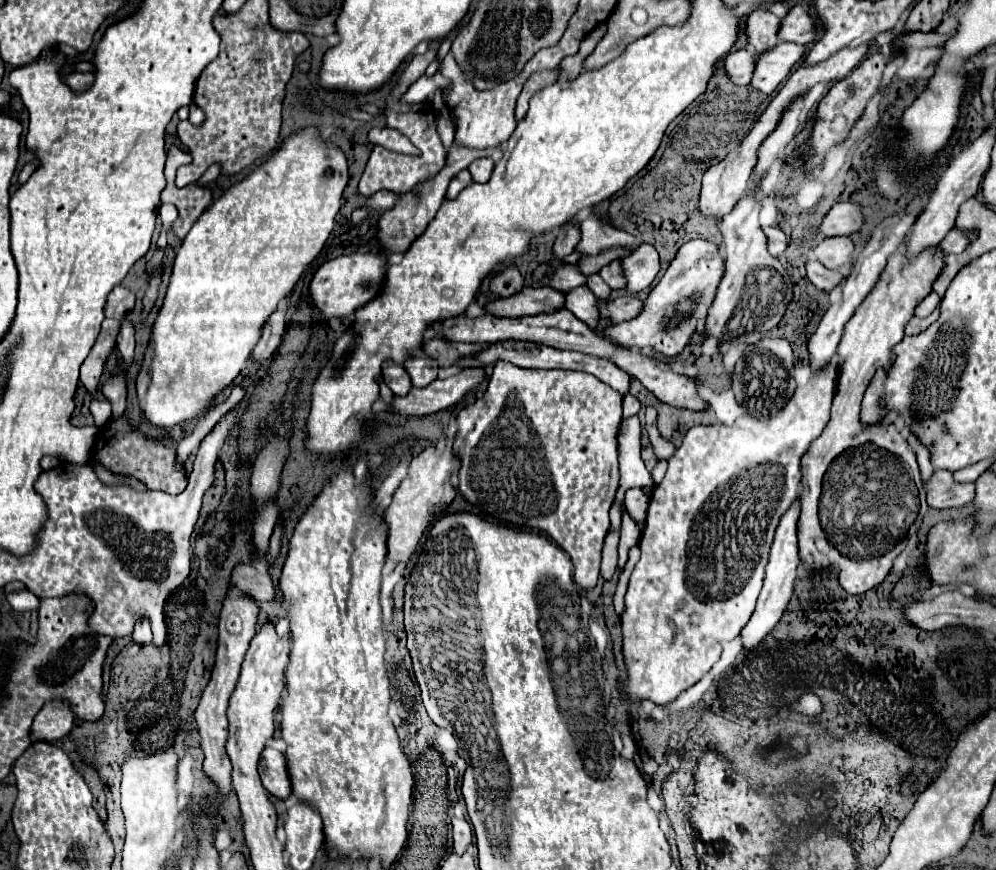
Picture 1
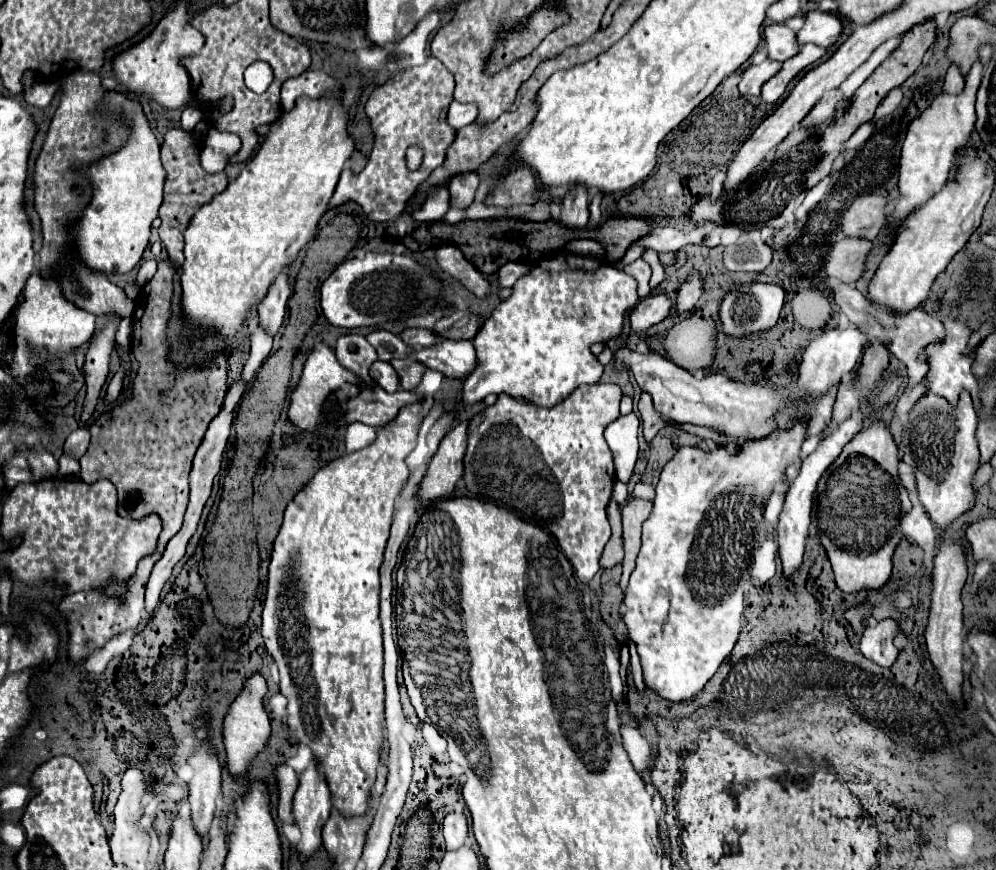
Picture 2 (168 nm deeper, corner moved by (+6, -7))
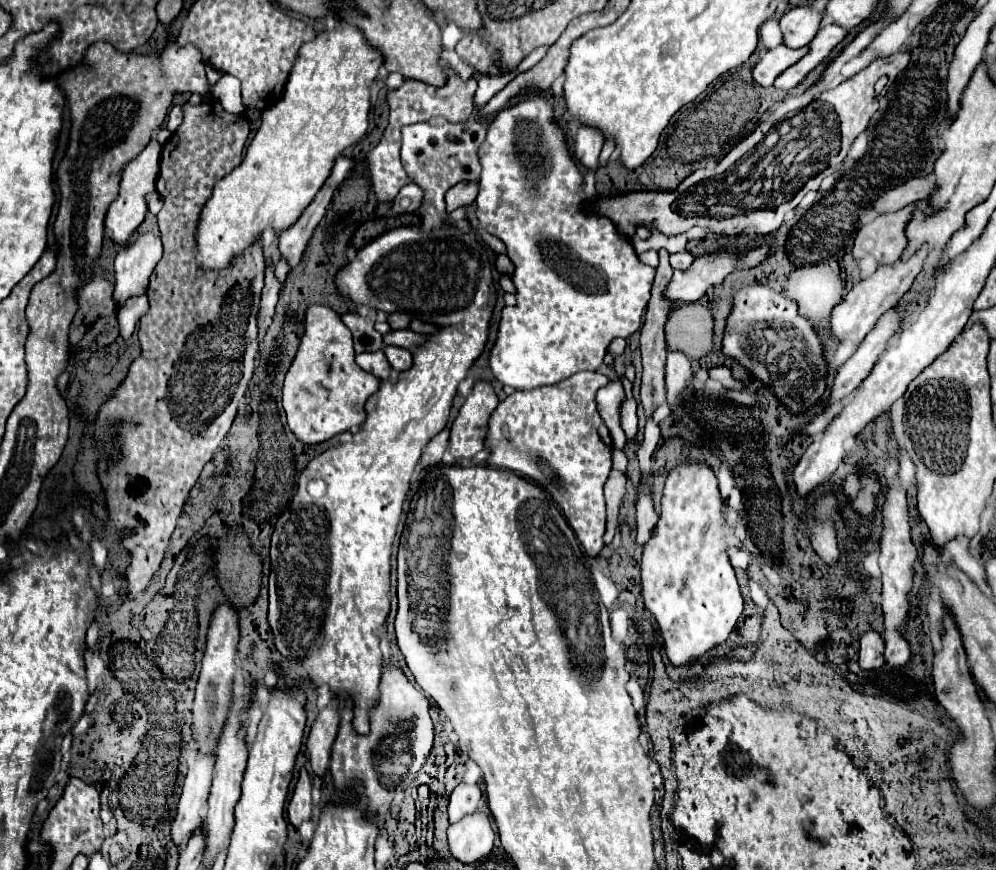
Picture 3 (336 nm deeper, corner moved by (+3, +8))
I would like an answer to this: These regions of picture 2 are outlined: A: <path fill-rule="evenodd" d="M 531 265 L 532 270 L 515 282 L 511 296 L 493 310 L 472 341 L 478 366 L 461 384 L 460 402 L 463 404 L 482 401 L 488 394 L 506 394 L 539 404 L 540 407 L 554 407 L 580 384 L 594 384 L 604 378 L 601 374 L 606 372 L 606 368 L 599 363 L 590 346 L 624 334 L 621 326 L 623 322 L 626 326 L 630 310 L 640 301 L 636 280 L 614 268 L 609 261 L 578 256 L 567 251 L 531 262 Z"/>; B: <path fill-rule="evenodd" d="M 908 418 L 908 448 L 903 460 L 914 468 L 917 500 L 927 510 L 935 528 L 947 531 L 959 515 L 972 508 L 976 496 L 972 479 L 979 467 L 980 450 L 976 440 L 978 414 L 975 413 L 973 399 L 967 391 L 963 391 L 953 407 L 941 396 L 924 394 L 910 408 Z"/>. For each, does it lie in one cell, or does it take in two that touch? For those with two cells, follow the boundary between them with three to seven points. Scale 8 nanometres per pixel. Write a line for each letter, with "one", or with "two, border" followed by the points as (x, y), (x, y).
A: one
B: one

